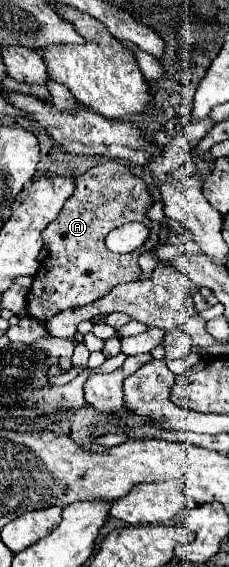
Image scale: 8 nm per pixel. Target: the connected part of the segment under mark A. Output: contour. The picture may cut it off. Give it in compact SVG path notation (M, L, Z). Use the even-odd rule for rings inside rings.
M105 160L103 164L87 170L87 174L79 176L75 182L75 194L65 202L61 214L43 230L43 244L49 246L49 256L41 262L27 294L27 312L39 322L47 322L67 308L91 304L103 298L117 284L133 282L137 274L141 274L137 258L159 242L159 222L145 216L145 212L153 206L149 186L143 178L135 176L127 164L119 160ZM127 222L145 224L149 228L147 242L129 254L109 252L105 246L107 232Z

